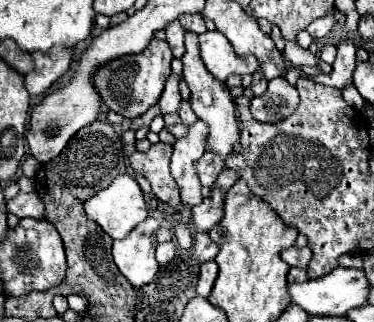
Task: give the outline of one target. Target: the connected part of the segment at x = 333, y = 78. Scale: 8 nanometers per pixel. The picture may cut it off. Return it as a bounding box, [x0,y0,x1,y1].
[309,38,355,88]

